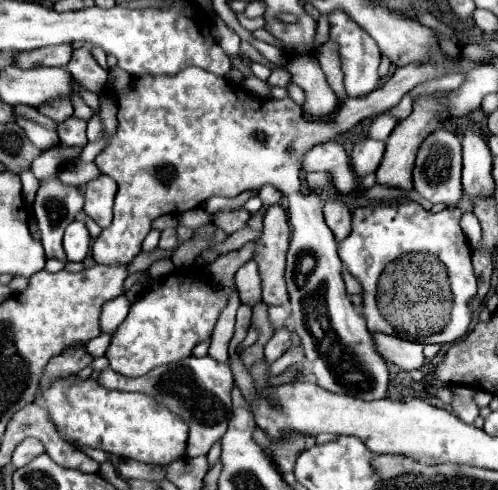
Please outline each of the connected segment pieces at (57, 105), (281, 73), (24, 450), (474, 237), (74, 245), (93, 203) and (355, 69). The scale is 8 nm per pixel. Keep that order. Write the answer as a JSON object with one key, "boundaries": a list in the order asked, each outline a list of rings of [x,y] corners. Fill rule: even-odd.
{"boundaries":[[[[54,100],[52,104],[42,104],[38,110],[40,110],[44,116],[52,118],[56,124],[64,122],[64,120],[70,118],[72,112],[74,112],[70,100]]],[[[278,68],[268,78],[270,86],[288,86],[290,84],[290,72],[286,68]]],[[[24,438],[16,446],[16,450],[12,454],[12,464],[14,464],[14,468],[20,468],[20,466],[28,464],[32,458],[36,458],[42,452],[44,452],[44,446],[40,444],[40,440],[36,440],[36,438]]],[[[472,212],[464,214],[464,216],[462,216],[462,222],[460,222],[460,226],[462,226],[464,234],[468,236],[468,240],[470,240],[472,248],[478,248],[478,244],[480,244],[480,238],[482,238],[482,230],[480,230],[480,222],[476,220],[476,216],[474,216]]],[[[74,220],[64,232],[64,250],[70,262],[82,262],[90,250],[90,234],[82,220]]],[[[104,174],[86,184],[84,212],[92,216],[100,228],[108,228],[112,222],[112,206],[114,206],[116,192],[118,192],[116,182]]],[[[336,10],[332,14],[328,14],[328,22],[330,22],[330,40],[334,40],[338,44],[338,54],[340,54],[340,62],[342,62],[342,72],[344,72],[344,88],[348,96],[364,96],[372,90],[378,88],[378,64],[380,64],[380,52],[376,42],[370,38],[368,32],[364,32],[346,12]]]]}

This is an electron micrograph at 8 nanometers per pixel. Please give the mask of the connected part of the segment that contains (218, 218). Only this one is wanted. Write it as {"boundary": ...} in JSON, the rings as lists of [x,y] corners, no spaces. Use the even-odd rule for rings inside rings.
{"boundary":[[[244,208],[242,210],[234,210],[234,212],[220,212],[220,214],[214,214],[212,216],[214,224],[220,230],[224,230],[226,234],[234,234],[234,232],[242,230],[246,226],[248,218],[250,218],[250,214]]]}

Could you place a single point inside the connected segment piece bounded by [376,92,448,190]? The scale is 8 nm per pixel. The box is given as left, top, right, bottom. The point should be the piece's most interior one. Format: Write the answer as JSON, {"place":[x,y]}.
{"place":[395,171]}

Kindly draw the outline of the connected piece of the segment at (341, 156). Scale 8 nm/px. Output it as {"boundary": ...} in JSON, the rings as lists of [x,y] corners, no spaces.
{"boundary":[[[324,142],[310,148],[302,158],[302,172],[332,172],[332,182],[340,192],[356,188],[356,176],[350,174],[348,156],[338,142]]]}

